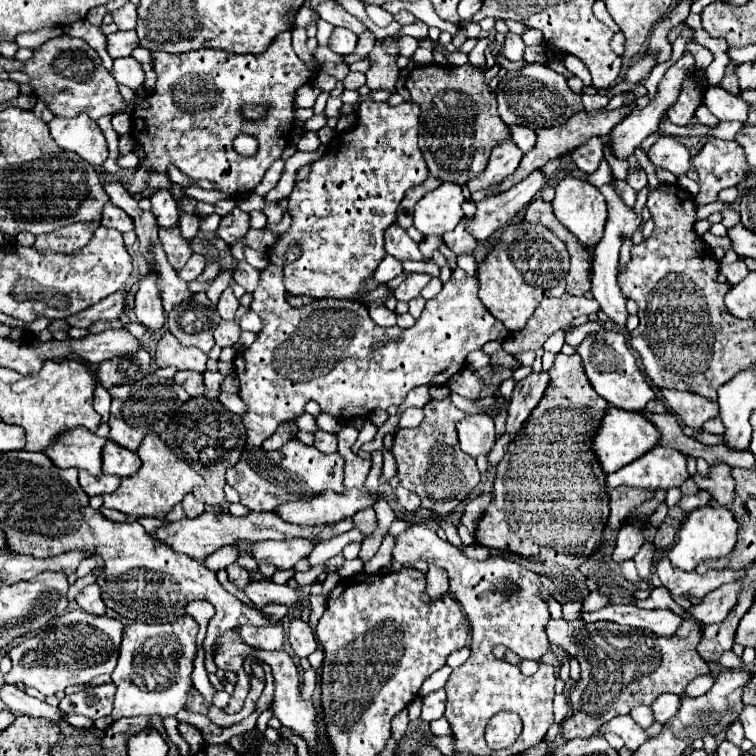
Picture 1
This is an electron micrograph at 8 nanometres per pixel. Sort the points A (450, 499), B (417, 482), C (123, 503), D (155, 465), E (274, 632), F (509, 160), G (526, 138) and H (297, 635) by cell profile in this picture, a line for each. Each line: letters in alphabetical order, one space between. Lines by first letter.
A B
C D
E
F
G
H

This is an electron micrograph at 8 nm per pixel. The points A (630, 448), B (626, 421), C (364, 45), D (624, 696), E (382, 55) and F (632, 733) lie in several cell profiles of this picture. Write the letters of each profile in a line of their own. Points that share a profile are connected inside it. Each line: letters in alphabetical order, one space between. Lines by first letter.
A B
C
D
E
F

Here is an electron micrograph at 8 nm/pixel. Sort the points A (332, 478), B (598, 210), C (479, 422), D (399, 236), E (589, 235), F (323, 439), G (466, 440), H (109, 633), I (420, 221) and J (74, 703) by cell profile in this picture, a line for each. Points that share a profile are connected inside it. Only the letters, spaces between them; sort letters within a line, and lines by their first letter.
A
B E
C G
D
F
H
I
J

